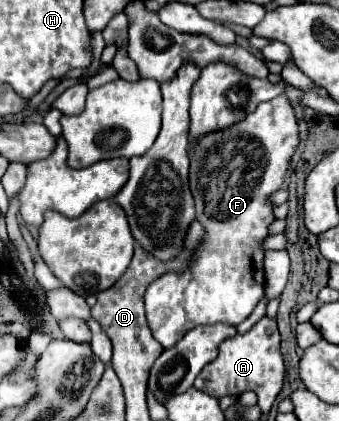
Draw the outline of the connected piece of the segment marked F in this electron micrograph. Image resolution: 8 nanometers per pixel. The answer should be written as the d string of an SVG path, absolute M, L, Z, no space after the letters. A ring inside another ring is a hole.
M279 95L271 101L261 103L247 119L227 127L227 131L215 131L203 135L203 139L191 143L189 147L189 187L195 199L195 219L203 223L205 235L197 245L191 263L181 273L167 273L155 279L145 291L145 317L153 337L163 345L163 349L173 347L191 327L209 323L229 323L239 325L251 315L265 291L263 269L255 267L255 261L263 261L265 249L261 247L269 235L269 225L275 221L275 205L269 197L281 189L283 177L291 165L291 157L299 145L299 125L287 95Z

